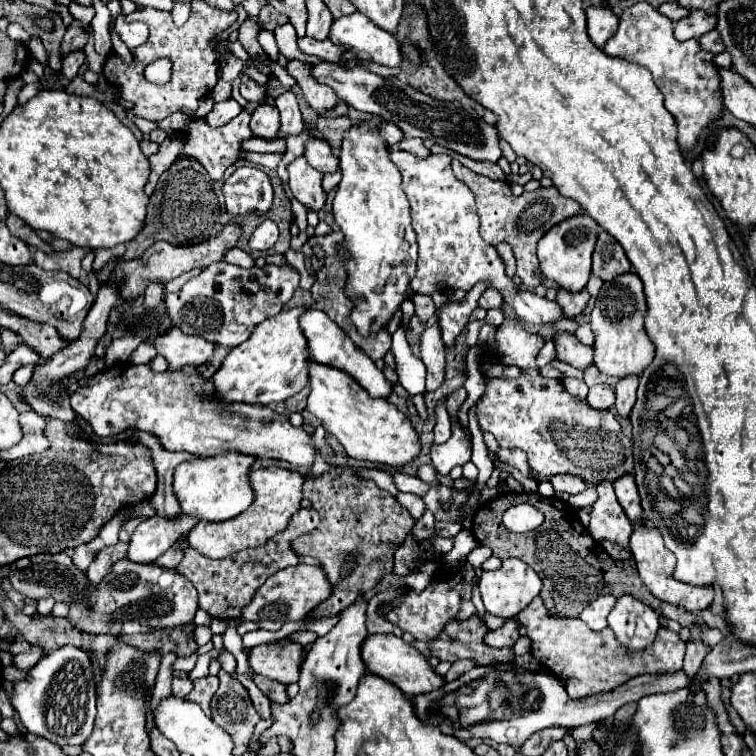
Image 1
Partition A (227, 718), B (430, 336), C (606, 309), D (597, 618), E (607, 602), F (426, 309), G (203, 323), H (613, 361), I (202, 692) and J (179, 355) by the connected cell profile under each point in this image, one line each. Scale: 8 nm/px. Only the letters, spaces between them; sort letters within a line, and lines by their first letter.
A
B
C H
D E
F
G
I
J

